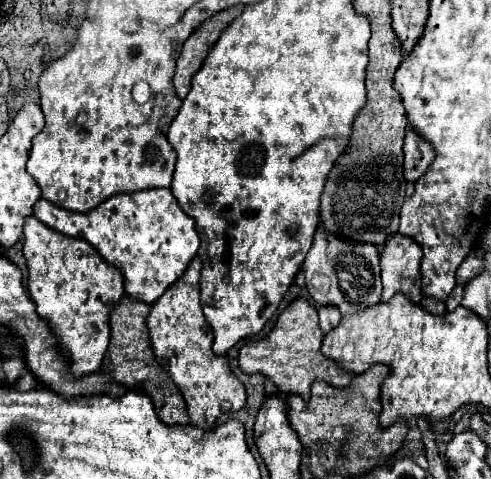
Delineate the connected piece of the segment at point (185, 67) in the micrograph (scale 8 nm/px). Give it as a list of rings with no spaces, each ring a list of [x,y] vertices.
[[[242,5],[230,7],[226,11],[220,11],[216,15],[212,15],[208,21],[204,21],[184,43],[182,53],[178,57],[178,65],[176,65],[176,75],[174,75],[174,87],[178,97],[182,99],[188,89],[190,89],[190,79],[194,77],[194,73],[202,67],[206,55],[210,53],[210,49],[214,47],[214,43],[218,41],[220,33],[224,31],[224,27],[234,21],[240,13],[242,13]]]

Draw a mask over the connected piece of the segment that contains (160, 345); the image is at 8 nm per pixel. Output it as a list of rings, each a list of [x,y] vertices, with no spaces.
[[[194,257],[184,275],[174,281],[164,295],[154,301],[146,319],[150,343],[158,363],[168,371],[186,401],[186,413],[194,427],[212,429],[216,419],[226,411],[238,411],[246,405],[246,389],[240,379],[230,371],[224,355],[212,353],[212,329],[208,327],[200,307],[200,257]]]

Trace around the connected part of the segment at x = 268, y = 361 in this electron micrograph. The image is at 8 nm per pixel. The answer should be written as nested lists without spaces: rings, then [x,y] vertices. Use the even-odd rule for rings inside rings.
[[[298,297],[280,313],[270,335],[258,341],[250,341],[240,349],[238,365],[244,373],[268,375],[276,383],[278,391],[286,395],[296,393],[304,401],[308,401],[310,385],[314,381],[326,381],[334,387],[348,387],[356,377],[356,373],[348,373],[340,367],[340,363],[324,357],[320,353],[320,343],[322,343],[322,331],[318,325],[318,311],[308,299]]]

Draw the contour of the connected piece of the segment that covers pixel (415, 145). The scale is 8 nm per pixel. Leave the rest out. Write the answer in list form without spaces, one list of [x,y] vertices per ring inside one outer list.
[[[408,129],[406,141],[404,141],[404,171],[406,171],[404,175],[406,175],[406,179],[408,181],[420,179],[434,159],[436,159],[434,147],[422,135],[418,135],[414,129]]]

